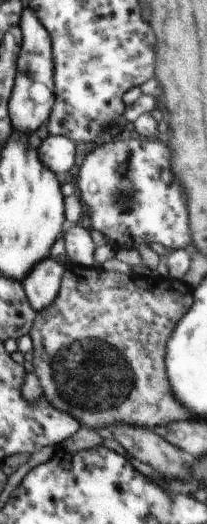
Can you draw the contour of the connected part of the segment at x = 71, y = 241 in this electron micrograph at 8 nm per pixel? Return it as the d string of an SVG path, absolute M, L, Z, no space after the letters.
M68 225L64 228L66 255L72 262L72 265L78 265L84 268L95 268L97 262L93 253L95 253L95 243L91 238L91 232L79 225Z

